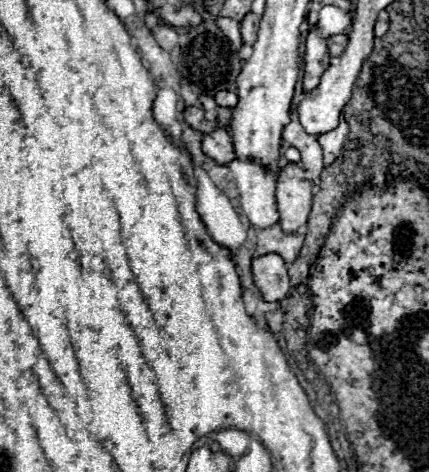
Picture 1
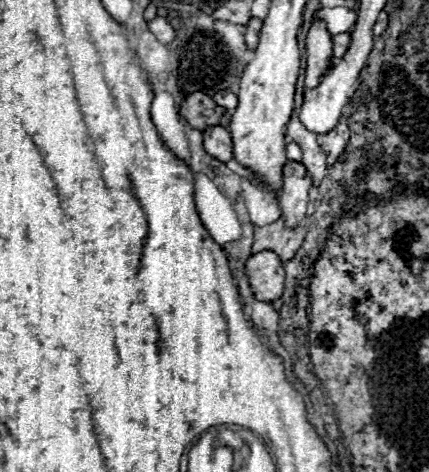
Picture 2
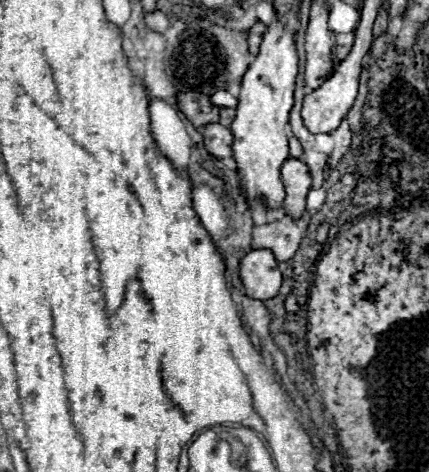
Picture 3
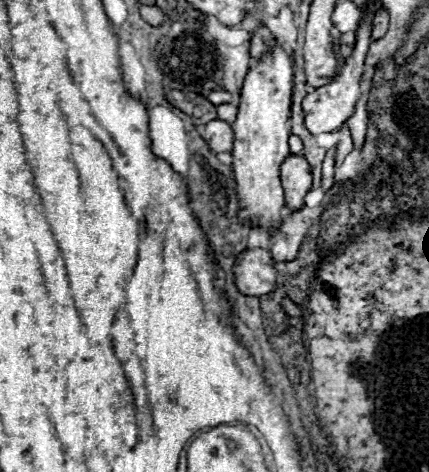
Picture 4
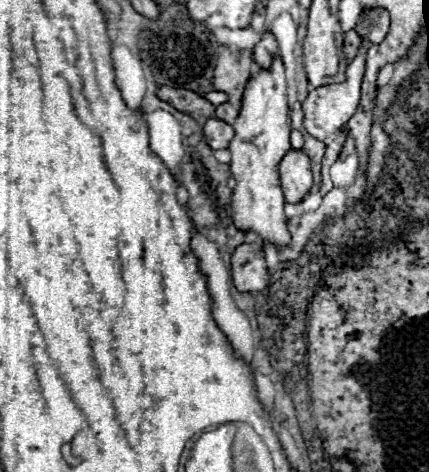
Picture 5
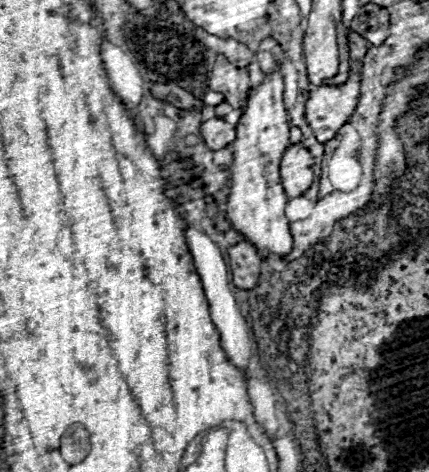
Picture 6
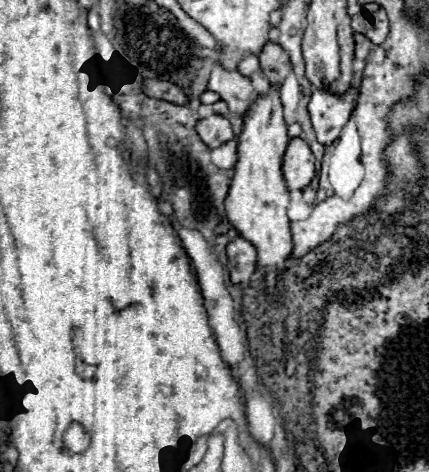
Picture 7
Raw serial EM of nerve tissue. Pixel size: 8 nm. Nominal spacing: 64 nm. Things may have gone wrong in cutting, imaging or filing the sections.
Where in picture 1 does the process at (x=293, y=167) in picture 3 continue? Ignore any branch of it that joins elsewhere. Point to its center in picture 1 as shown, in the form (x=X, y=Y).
(x=294, y=198)

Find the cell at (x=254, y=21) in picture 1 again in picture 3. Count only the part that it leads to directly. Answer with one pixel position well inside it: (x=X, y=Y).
(x=255, y=36)

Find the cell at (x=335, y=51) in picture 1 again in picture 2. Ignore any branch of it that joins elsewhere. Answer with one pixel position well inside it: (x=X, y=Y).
(x=340, y=42)

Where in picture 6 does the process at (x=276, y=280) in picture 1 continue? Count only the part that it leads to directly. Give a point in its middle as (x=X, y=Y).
(x=246, y=266)

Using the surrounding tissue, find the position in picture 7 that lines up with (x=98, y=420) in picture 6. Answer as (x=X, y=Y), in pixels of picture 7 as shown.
(x=98, y=420)

